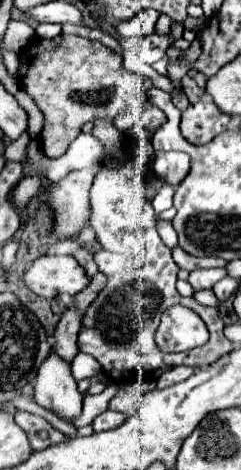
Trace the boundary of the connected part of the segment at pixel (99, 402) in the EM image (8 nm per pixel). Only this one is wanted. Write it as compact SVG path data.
M114 383L106 385L106 389L100 393L100 395L90 395L90 393L84 393L84 407L82 407L82 413L78 417L74 417L74 421L70 421L76 429L82 427L82 425L90 425L94 421L96 415L100 415L102 411L108 409L108 403L110 399L116 395L118 387Z

